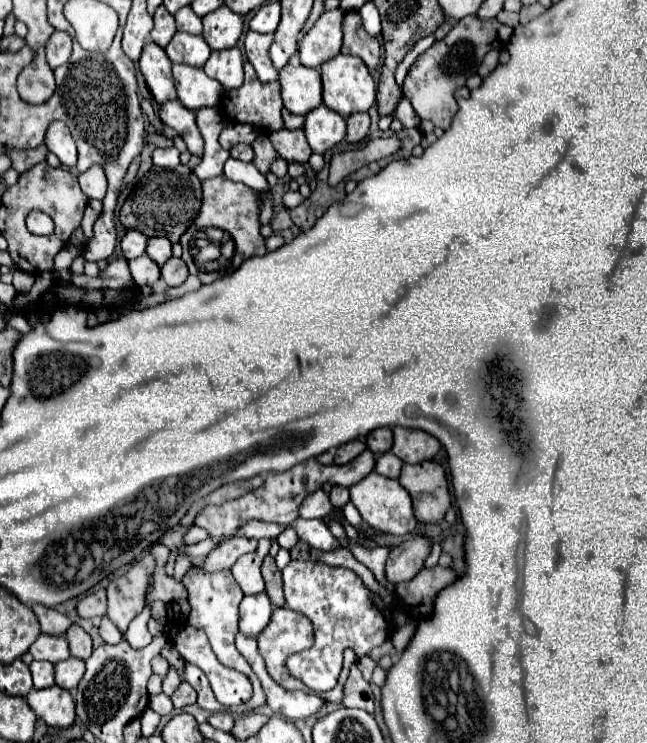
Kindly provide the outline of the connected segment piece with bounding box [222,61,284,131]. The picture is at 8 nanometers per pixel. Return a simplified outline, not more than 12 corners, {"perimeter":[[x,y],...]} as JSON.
{"perimeter":[[248,61],[244,85],[222,103],[232,121],[284,127],[280,83],[262,83]]}

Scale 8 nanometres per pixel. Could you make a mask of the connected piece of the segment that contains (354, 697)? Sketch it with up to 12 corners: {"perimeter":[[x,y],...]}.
{"perimeter":[[356,665],[344,683],[342,705],[374,711],[370,683]]}

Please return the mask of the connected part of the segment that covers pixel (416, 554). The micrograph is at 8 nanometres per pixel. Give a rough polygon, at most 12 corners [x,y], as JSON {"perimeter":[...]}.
{"perimeter":[[414,537],[394,547],[386,581],[410,581],[422,569],[430,541]]}

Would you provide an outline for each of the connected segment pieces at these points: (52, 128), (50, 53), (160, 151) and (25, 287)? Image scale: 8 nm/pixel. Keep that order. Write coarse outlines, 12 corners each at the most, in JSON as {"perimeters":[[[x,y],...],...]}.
{"perimeters":[[[50,123],[44,143],[64,167],[76,165],[66,123]],[[54,31],[46,43],[50,69],[64,65],[72,55],[68,33]],[[156,147],[156,167],[174,169],[180,165],[176,147]],[[16,269],[14,287],[18,293],[28,293],[36,277]]]}

